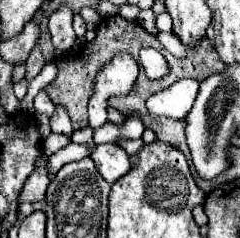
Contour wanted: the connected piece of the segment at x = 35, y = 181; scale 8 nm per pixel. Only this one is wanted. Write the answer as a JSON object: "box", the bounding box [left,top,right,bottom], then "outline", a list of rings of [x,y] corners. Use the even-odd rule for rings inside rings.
{"box":[17,147,49,205],"outline":[[[41,147],[41,153],[39,157],[35,159],[35,169],[33,173],[27,177],[21,193],[19,193],[19,199],[17,199],[17,205],[25,203],[25,201],[43,201],[45,197],[45,189],[49,185],[49,177],[47,177],[47,171],[45,171],[45,149]]]}

